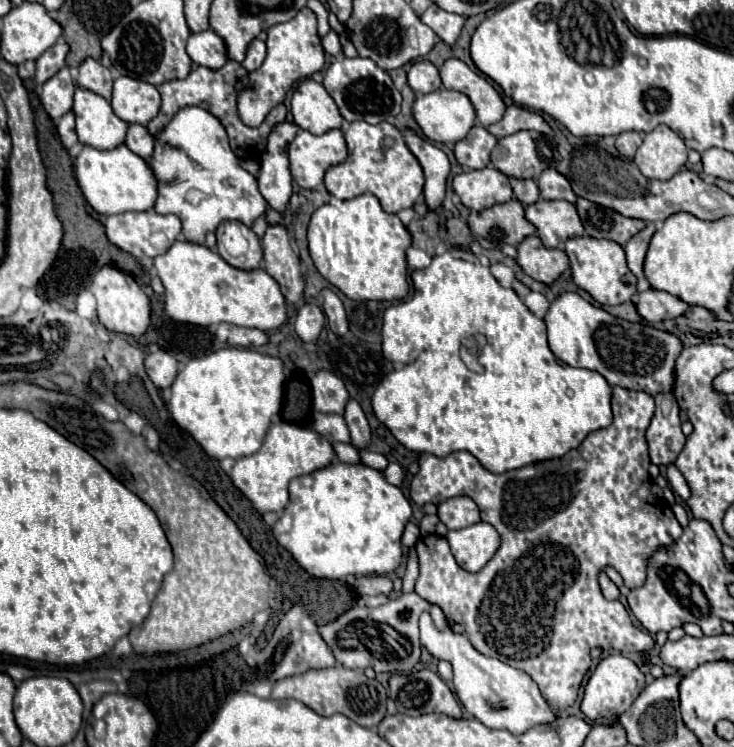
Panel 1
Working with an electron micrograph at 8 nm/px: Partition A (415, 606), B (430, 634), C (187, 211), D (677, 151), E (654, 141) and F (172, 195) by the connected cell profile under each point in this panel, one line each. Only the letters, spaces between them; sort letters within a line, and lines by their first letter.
A
B
C F
D E

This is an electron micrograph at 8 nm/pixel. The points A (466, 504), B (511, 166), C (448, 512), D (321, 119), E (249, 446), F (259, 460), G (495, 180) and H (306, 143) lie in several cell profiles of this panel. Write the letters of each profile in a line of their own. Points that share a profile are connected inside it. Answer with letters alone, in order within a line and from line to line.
A C
B
D
E
F
G
H

